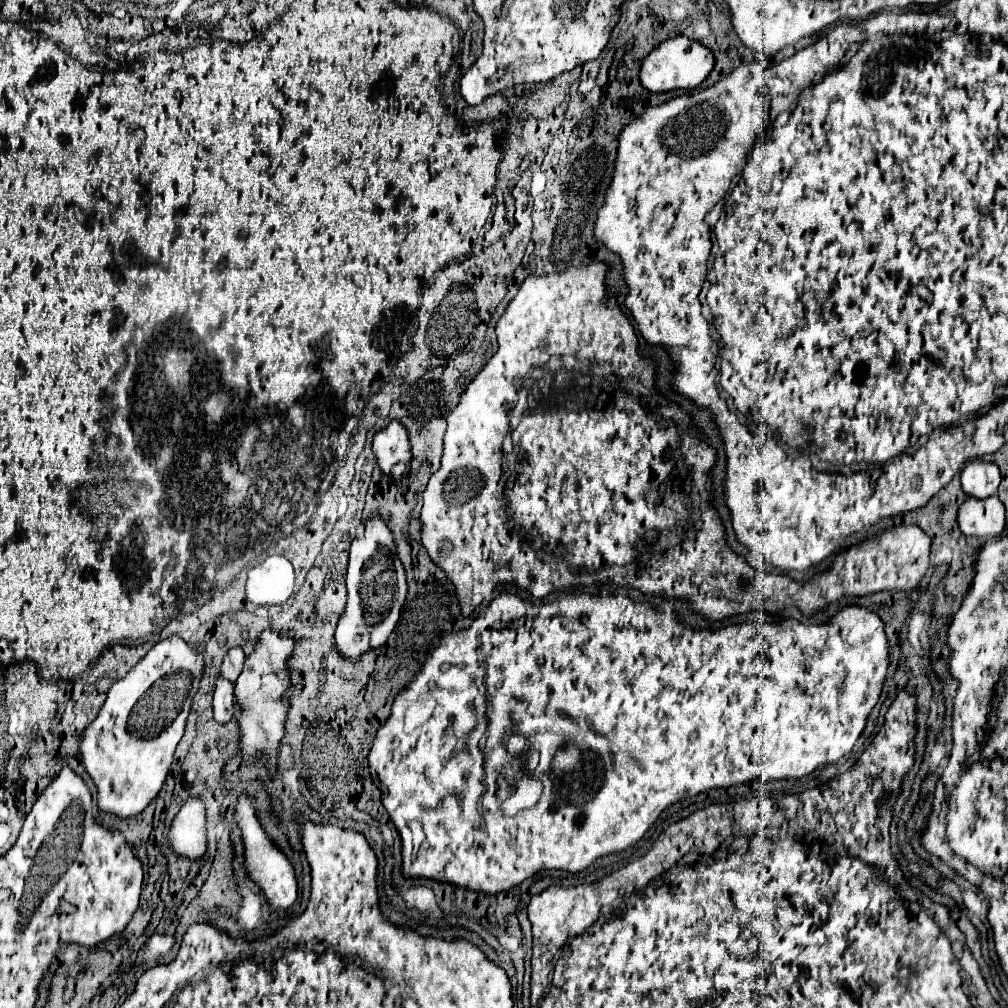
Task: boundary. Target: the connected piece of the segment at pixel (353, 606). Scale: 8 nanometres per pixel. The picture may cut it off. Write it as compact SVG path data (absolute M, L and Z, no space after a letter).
M373 510L363 522L363 536L355 538L347 568L347 608L335 630L335 644L345 660L359 660L367 650L381 648L395 628L407 594L405 568L395 552L395 538L389 524Z

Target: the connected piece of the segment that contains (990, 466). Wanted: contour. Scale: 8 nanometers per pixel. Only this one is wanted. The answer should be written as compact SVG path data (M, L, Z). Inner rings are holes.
M971 460L961 472L963 492L973 498L989 498L997 494L999 486L999 468L993 462Z

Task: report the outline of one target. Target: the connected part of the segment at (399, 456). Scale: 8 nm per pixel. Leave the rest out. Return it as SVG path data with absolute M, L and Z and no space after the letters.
M391 420L373 438L373 452L379 460L383 474L389 474L397 462L411 462L411 442L409 432L399 420Z

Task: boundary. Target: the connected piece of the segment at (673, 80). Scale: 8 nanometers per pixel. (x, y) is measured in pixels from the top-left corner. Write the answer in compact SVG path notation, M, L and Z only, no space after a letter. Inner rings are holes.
M677 34L673 38L667 38L663 42L659 42L641 62L641 72L639 72L639 80L641 84L651 90L651 92L667 92L667 90L693 90L697 88L713 70L715 58L711 54L711 50L707 46L703 46L697 40L691 40L683 34Z

